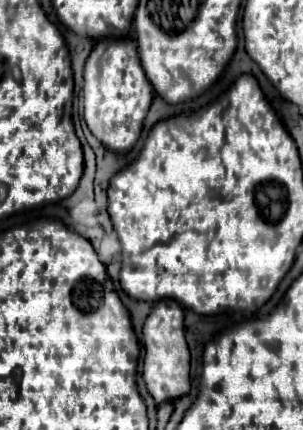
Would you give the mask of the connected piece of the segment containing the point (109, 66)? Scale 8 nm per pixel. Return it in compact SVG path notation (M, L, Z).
M102 39L84 67L84 121L92 135L114 153L128 153L138 141L154 89L148 83L132 39Z

